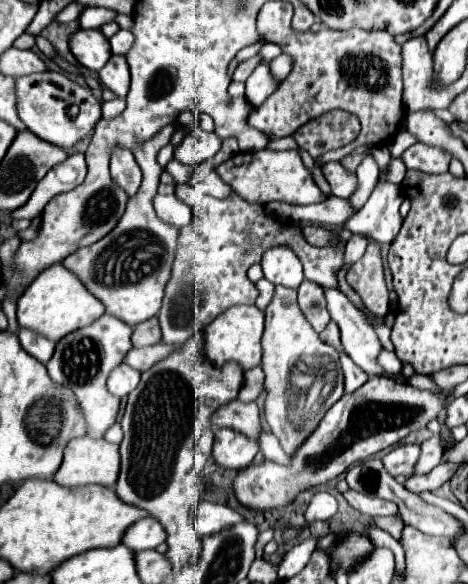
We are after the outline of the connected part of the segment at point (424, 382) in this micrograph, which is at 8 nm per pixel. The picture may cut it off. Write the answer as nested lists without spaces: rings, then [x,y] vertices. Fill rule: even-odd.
[[[413,374],[411,378],[409,378],[409,384],[411,386],[415,386],[415,388],[421,388],[421,390],[437,390],[437,388],[433,388],[433,382],[431,382],[431,376],[423,376],[423,374]]]

